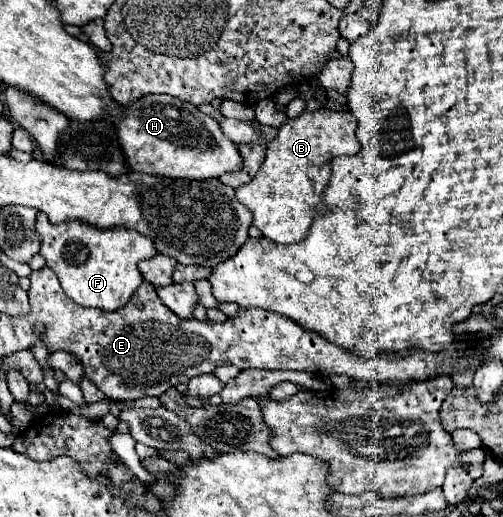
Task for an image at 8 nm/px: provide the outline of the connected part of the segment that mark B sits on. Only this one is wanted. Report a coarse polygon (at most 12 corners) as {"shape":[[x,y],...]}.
{"shape":[[356,118],[286,120],[236,198],[272,242],[300,242]]}

